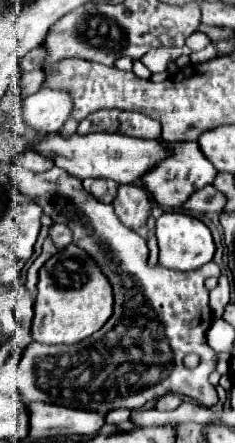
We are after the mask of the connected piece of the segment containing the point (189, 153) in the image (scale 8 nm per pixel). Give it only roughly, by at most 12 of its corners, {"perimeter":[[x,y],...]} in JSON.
{"perimeter":[[198,143],[172,149],[142,185],[158,205],[180,207],[218,171]]}

